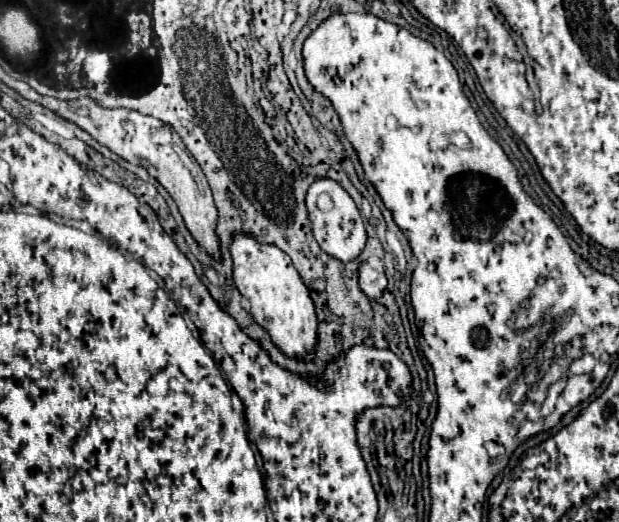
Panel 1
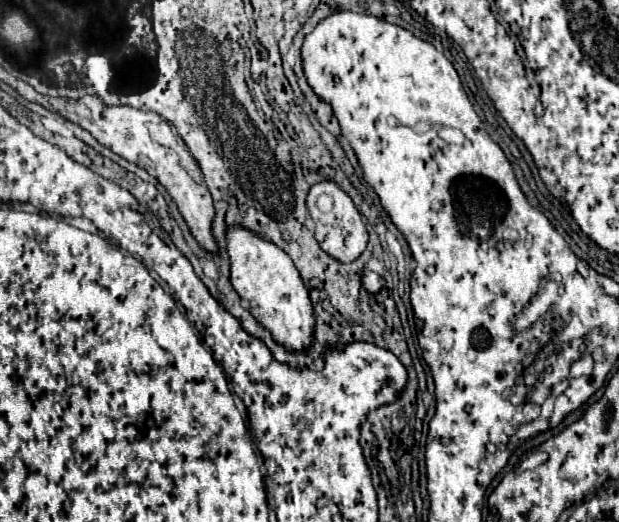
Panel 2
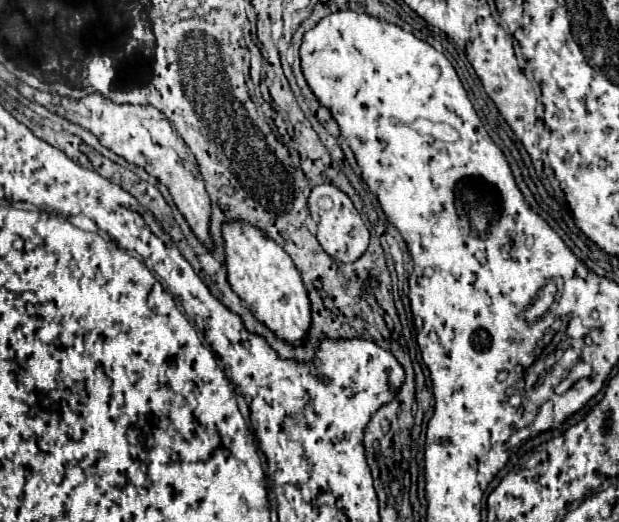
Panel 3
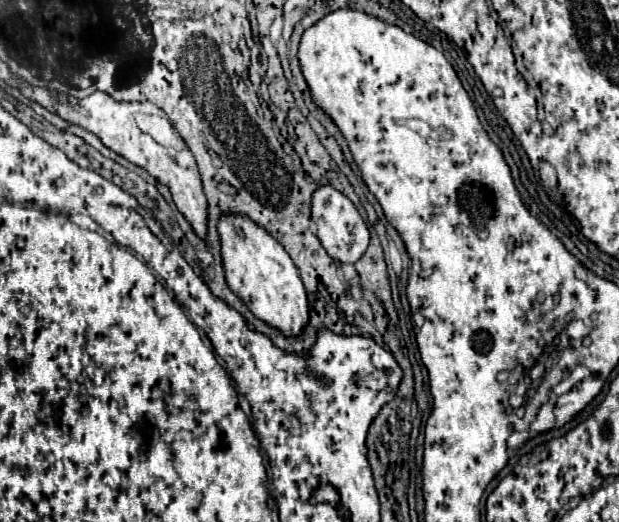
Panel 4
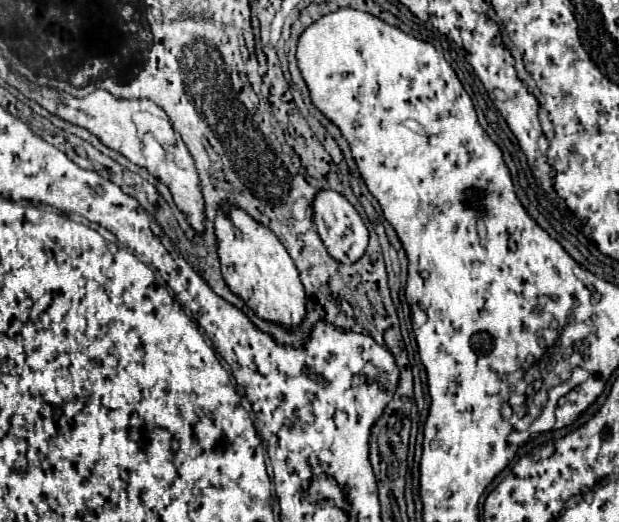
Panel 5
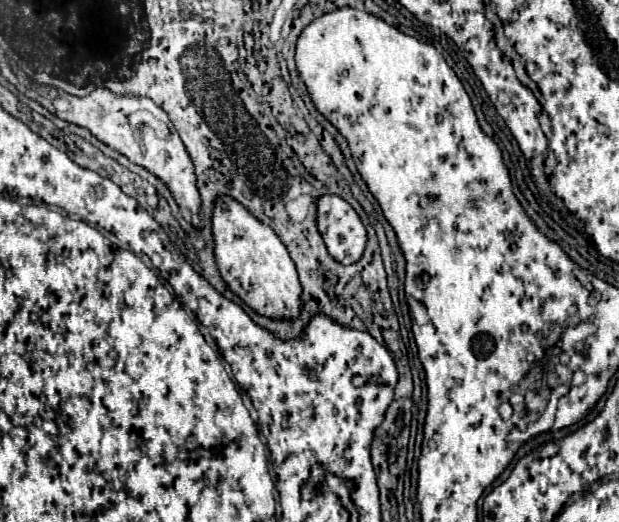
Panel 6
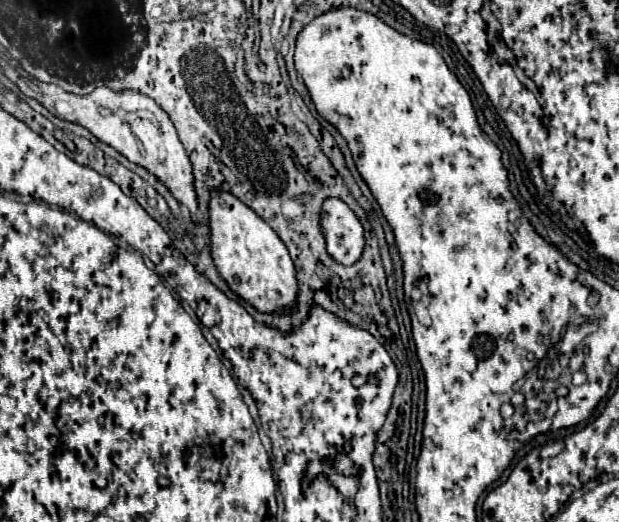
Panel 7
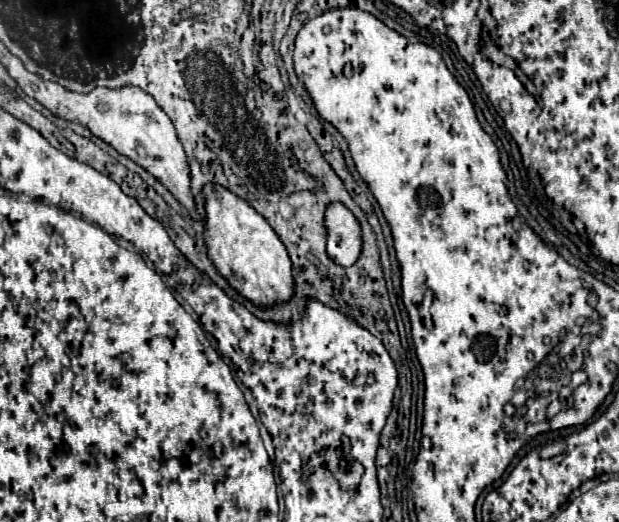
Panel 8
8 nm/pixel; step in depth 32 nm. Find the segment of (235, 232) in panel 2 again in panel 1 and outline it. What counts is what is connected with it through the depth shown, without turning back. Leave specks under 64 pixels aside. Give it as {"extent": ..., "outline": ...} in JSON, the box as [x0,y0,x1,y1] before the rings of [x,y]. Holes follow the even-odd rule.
{"extent":[230,232,318,360],"outline":[[[236,232],[230,244],[232,280],[242,298],[250,302],[250,314],[272,336],[272,342],[286,354],[304,360],[314,358],[318,342],[318,320],[310,290],[298,276],[290,256],[272,244],[262,244],[244,232]]]}

